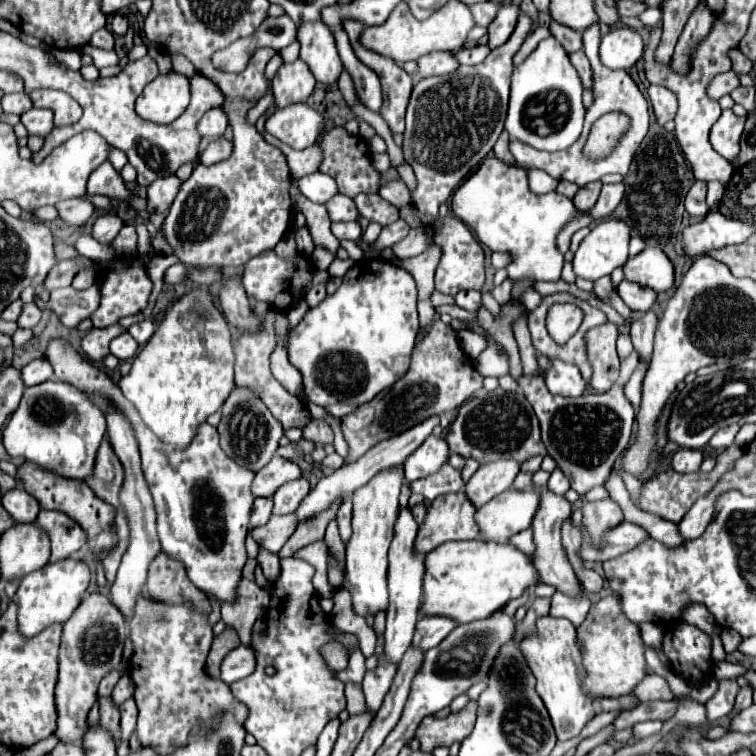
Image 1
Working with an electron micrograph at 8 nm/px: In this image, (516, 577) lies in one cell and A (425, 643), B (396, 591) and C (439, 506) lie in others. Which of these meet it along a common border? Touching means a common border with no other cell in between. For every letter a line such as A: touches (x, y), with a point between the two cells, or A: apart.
A: touches (441, 616)
B: touches (422, 584)
C: touches (448, 541)

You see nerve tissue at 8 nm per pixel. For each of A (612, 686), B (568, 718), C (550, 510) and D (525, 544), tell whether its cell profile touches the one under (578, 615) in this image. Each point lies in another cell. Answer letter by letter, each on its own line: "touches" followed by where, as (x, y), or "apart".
A: touches (586, 614)
B: touches (564, 618)
C: touches (569, 594)
D: apart

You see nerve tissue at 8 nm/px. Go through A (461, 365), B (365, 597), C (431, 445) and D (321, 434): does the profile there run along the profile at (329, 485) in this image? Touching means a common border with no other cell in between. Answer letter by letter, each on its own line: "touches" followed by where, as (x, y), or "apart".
A: touches (390, 437)
B: touches (374, 476)
C: touches (416, 449)
D: apart

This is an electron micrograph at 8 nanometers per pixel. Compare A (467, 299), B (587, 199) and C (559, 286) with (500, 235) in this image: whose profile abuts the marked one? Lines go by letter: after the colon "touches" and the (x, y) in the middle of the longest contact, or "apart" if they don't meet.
A: apart
B: touches (594, 203)
C: touches (547, 280)

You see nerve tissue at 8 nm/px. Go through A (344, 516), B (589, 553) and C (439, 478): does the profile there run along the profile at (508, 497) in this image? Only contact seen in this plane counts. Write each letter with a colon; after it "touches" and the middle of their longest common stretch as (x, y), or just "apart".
A: apart
B: apart
C: apart

